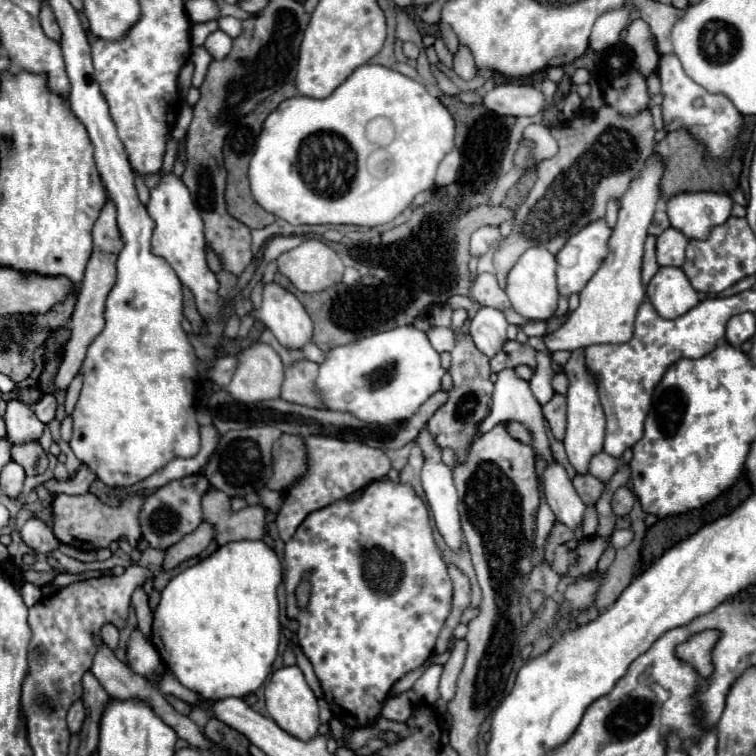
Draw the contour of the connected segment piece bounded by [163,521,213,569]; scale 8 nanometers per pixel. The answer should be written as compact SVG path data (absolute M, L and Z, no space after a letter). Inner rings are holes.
M203 521L195 531L191 531L191 535L185 535L179 543L175 543L167 549L163 569L173 569L179 563L187 561L189 557L203 553L209 547L211 539L213 539L213 527L207 521Z

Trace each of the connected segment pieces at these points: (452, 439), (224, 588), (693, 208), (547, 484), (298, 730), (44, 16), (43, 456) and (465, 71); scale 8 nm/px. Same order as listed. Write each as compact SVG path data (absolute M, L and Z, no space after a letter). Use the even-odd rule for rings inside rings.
M457 333L457 345L451 351L449 373L453 377L453 389L449 391L447 403L443 403L443 407L439 407L439 411L435 411L435 415L429 419L427 429L437 437L437 443L441 447L453 447L457 457L455 461L463 463L467 457L467 449L475 439L477 425L487 417L491 409L491 395L493 395L493 383L489 381L491 375L489 359L475 347L469 335Z
M251 539L219 545L209 557L171 577L167 587L161 591L161 601L153 613L151 643L183 687L195 691L203 699L219 701L227 697L245 697L263 685L277 657L281 635L277 601L279 583L279 557L265 541Z
M713 191L677 193L667 199L671 227L683 231L687 239L705 239L715 225L729 219L731 207L733 201L727 193Z
M555 461L551 467L545 467L541 475L541 497L553 509L559 523L577 529L577 525L583 521L585 503L575 493L571 479L567 477L567 471L561 463Z
M297 665L281 667L271 675L271 681L265 685L265 701L267 711L273 717L273 721L287 733L295 735L297 739L313 739L319 729L319 709L317 709L317 697L313 695L311 687L307 685L303 671Z
M43 3L43 7L41 7L41 27L49 39L61 43L61 29L59 29L59 25L53 17L53 11L49 9L47 3Z
M39 441L35 443L23 443L23 445L15 445L11 449L13 461L19 463L27 475L39 475L47 469L49 461L47 461L47 453L41 449Z
M459 45L457 53L455 53L455 65L453 65L453 69L463 79L473 79L477 75L477 67L473 63L473 55L471 55L471 51L467 47Z

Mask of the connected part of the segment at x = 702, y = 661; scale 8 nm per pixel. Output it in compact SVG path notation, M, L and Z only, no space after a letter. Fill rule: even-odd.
M707 629L691 635L685 643L675 647L675 657L689 663L701 679L709 679L713 675L713 661L711 651L719 641L719 631Z

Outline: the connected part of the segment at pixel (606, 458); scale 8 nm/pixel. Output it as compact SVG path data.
M601 451L601 453L597 453L597 455L591 457L587 471L591 475L595 475L597 479L601 479L601 481L607 483L611 479L611 475L617 471L617 467L619 467L619 459L615 459L615 457L607 455L605 451Z

